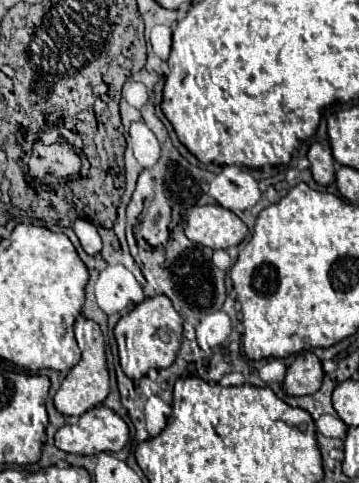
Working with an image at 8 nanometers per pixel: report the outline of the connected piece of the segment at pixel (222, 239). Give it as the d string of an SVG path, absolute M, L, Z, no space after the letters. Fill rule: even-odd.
M220 204L192 206L184 216L184 232L192 242L208 248L238 246L248 234L246 224Z

